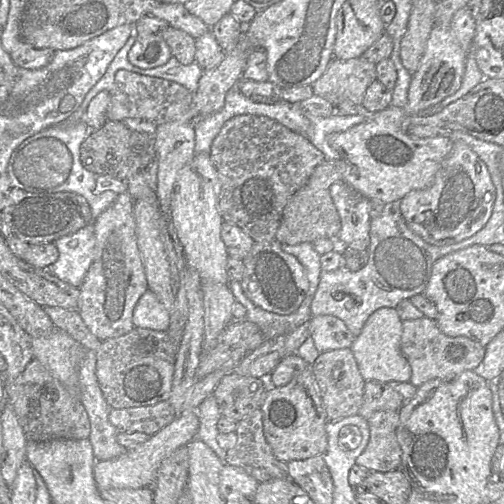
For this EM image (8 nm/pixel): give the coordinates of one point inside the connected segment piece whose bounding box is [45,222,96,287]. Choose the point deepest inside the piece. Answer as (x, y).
(76, 251)

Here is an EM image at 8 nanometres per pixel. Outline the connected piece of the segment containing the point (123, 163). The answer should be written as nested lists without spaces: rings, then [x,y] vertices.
[[[108,120],[100,129],[92,131],[80,147],[80,160],[84,168],[95,175],[107,175],[125,181],[144,170],[155,158],[155,134],[131,130],[123,121]]]

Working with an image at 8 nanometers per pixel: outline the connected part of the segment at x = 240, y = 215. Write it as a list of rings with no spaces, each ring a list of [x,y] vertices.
[[[251,114],[228,120],[214,139],[209,155],[218,174],[217,206],[223,221],[240,227],[254,243],[276,240],[276,232],[288,202],[307,183],[314,169],[325,161],[323,153],[304,134],[292,131],[266,116]]]

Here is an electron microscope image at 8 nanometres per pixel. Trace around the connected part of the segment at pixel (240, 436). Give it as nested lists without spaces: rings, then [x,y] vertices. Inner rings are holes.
[[[261,408],[238,422],[236,434],[237,442],[227,451],[225,463],[243,469],[259,483],[289,478],[288,463],[275,457],[266,440]]]

